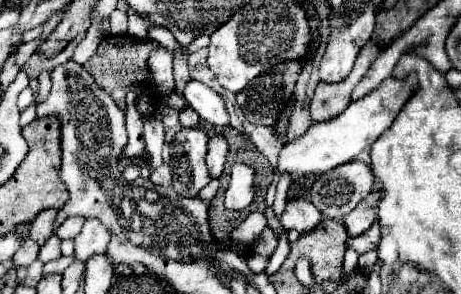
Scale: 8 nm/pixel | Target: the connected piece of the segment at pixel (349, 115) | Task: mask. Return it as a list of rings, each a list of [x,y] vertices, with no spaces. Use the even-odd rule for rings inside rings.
[[[409,76],[403,82],[397,82],[393,78],[387,78],[379,88],[369,92],[367,96],[351,102],[345,112],[337,114],[331,120],[325,122],[313,122],[309,130],[287,142],[283,150],[279,152],[277,158],[277,174],[289,174],[291,180],[297,180],[301,176],[311,176],[311,174],[325,174],[345,162],[353,162],[359,158],[361,152],[365,152],[395,120],[403,104],[409,100],[413,90],[417,88],[415,76]]]

